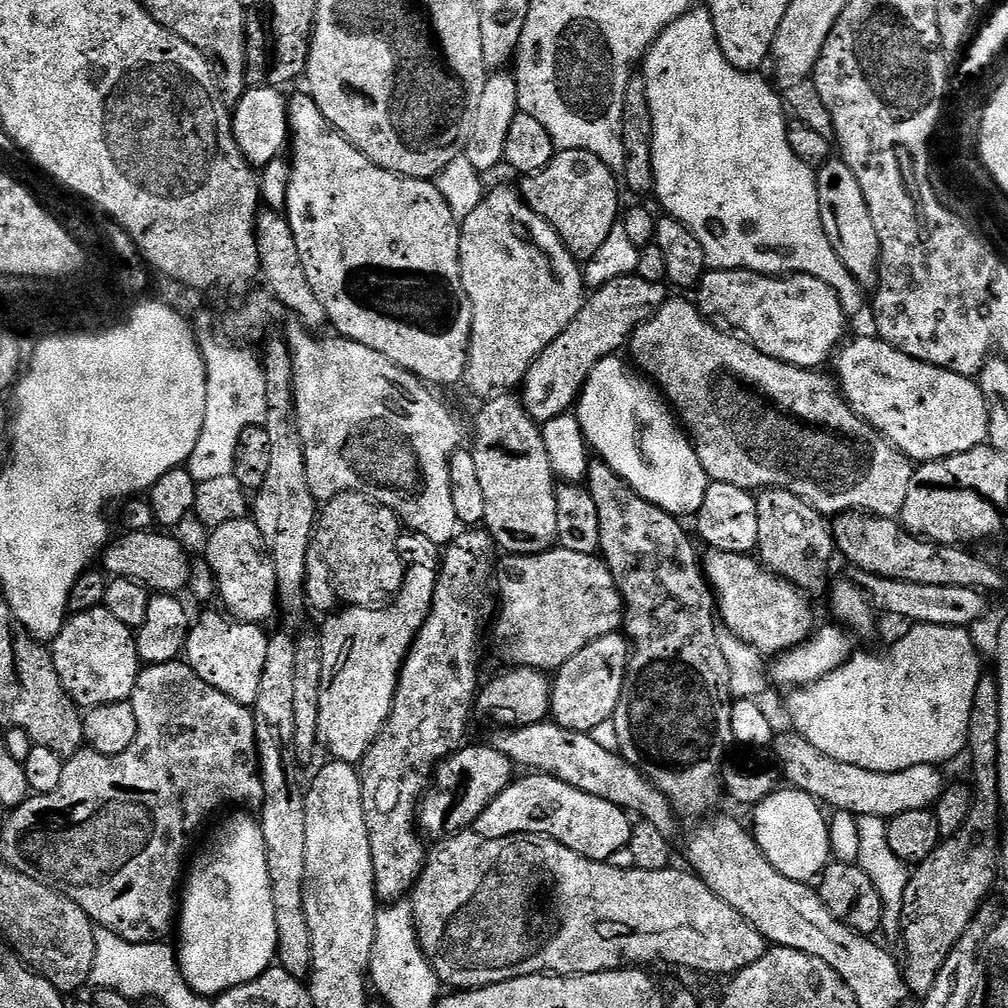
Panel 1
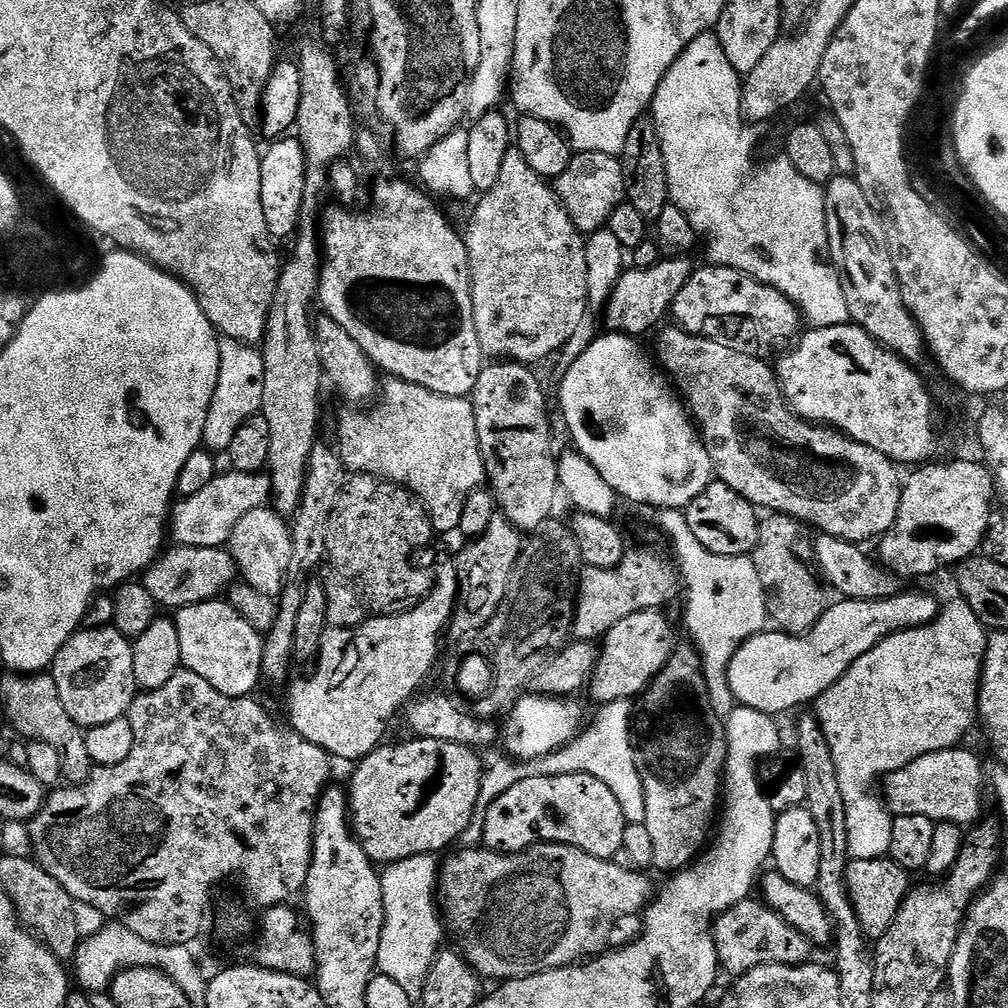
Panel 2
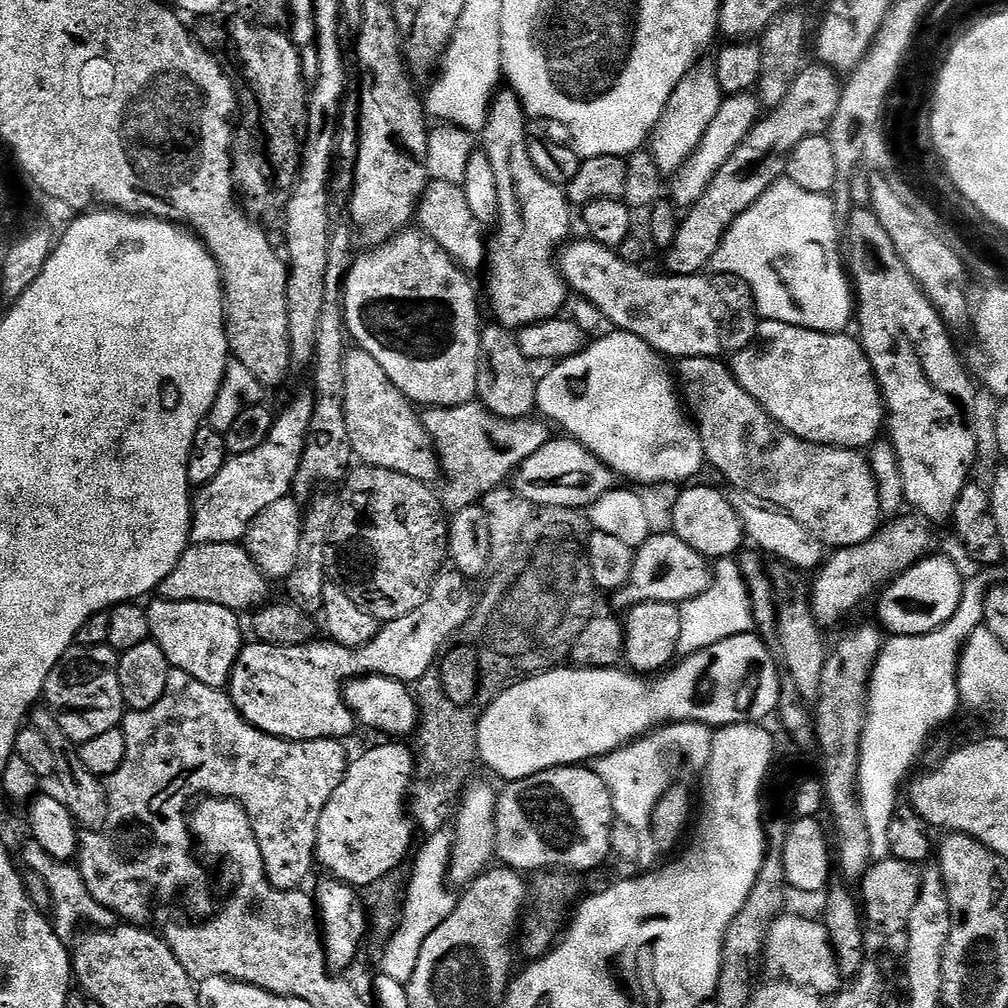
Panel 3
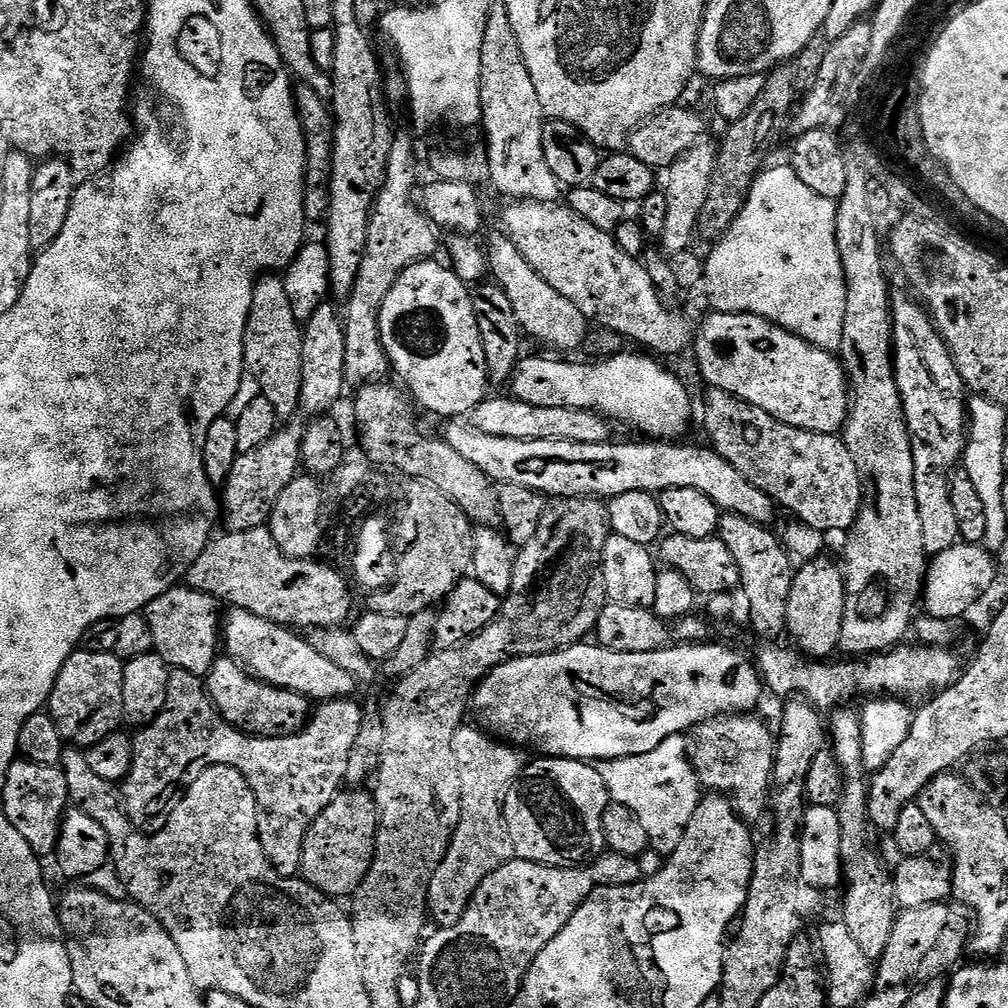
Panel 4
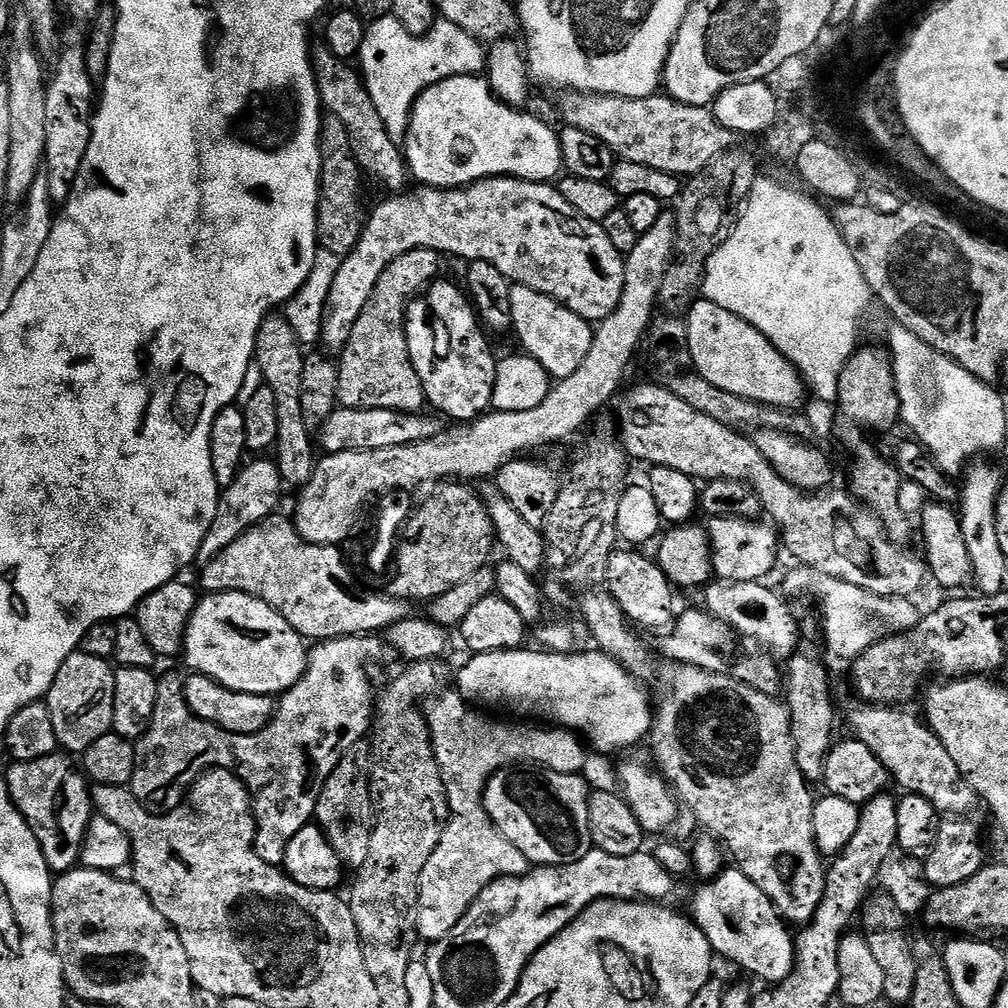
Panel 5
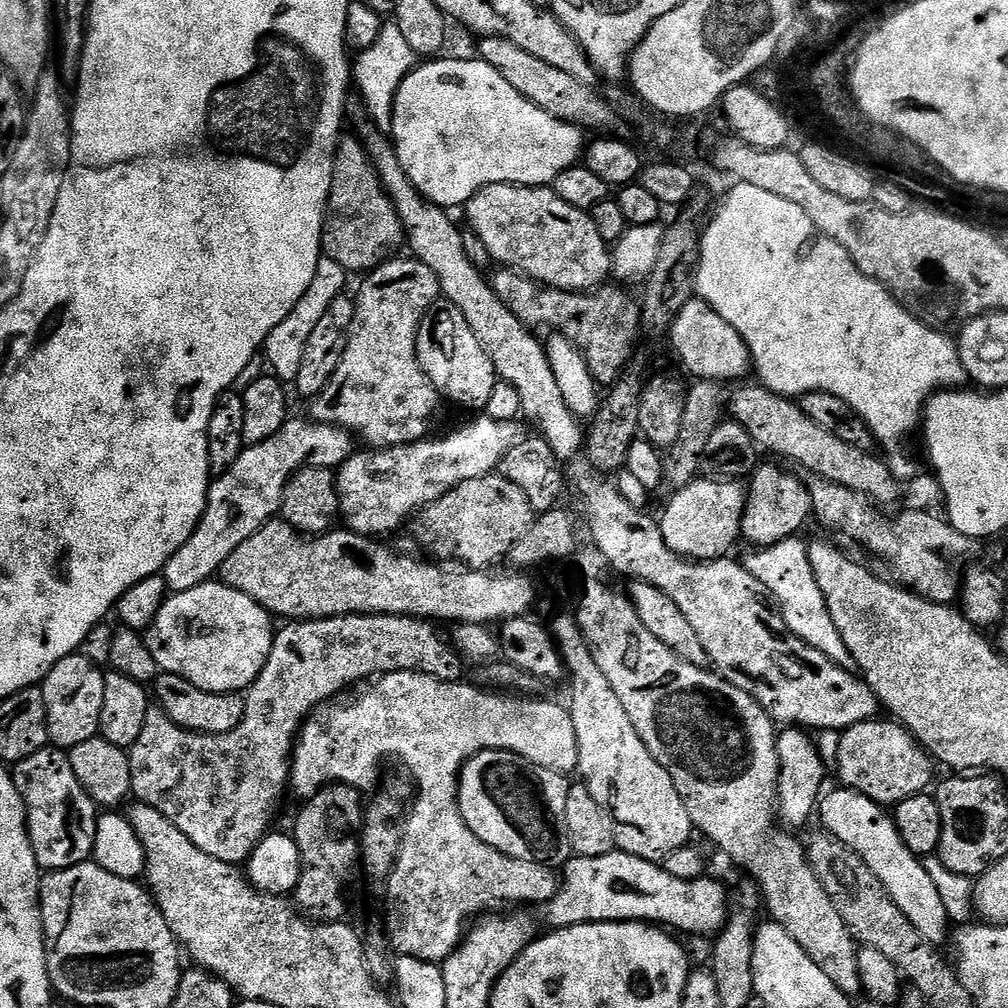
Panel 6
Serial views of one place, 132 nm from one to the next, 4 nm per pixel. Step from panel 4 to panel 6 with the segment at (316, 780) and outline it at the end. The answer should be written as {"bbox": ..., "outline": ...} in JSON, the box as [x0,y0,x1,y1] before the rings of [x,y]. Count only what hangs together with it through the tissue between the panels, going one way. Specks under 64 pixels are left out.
{"bbox":[128,614,465,866],"outline":[[[350,614],[349,616],[331,616],[330,618],[322,618],[321,620],[298,620],[285,623],[283,626],[285,628],[281,632],[279,629],[275,633],[266,666],[261,670],[260,677],[252,684],[250,689],[252,700],[250,696],[250,702],[245,703],[244,720],[238,727],[222,734],[191,732],[189,728],[178,726],[178,722],[171,720],[164,713],[163,708],[152,706],[149,707],[148,713],[146,714],[146,726],[142,726],[142,734],[138,734],[138,742],[134,742],[134,746],[128,752],[128,757],[130,758],[130,774],[132,775],[132,796],[139,803],[149,804],[154,810],[161,812],[170,822],[174,822],[174,826],[178,826],[178,830],[182,830],[182,834],[186,834],[186,838],[190,838],[190,842],[194,842],[194,846],[198,846],[198,850],[202,850],[202,854],[216,856],[218,862],[226,862],[227,864],[237,866],[243,865],[252,857],[252,851],[258,846],[258,842],[262,842],[262,838],[268,835],[270,829],[273,827],[272,819],[275,818],[276,811],[279,810],[280,803],[284,800],[284,795],[289,795],[290,792],[292,754],[300,730],[304,726],[304,721],[321,706],[335,701],[339,697],[336,696],[339,692],[346,691],[351,684],[361,683],[360,685],[363,685],[369,678],[375,678],[385,672],[417,671],[427,676],[437,676],[440,680],[460,682],[465,679],[465,661],[462,659],[461,654],[456,651],[455,644],[452,643],[447,635],[440,636],[439,630],[436,629],[439,627],[431,620],[420,620],[417,616],[363,616],[362,614]]]}

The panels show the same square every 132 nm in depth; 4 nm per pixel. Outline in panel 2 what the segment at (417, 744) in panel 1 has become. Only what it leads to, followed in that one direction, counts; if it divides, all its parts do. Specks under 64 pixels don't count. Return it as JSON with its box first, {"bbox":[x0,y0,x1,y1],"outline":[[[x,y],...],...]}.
{"bbox":[454,514,522,634],"outline":[[[497,514],[493,516],[490,526],[486,526],[483,534],[465,544],[468,545],[454,556],[458,574],[454,620],[456,624],[460,623],[462,627],[469,628],[469,633],[475,634],[486,622],[490,622],[490,618],[494,618],[502,598],[506,598],[512,571],[520,557],[522,533],[505,516]]]}

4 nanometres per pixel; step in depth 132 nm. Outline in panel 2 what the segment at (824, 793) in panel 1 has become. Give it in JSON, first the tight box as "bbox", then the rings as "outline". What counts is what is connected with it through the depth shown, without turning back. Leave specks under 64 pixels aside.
{"bbox":[883,746,984,826],"outline":[[[964,746],[938,750],[934,754],[922,754],[922,758],[914,758],[902,770],[894,770],[889,776],[883,777],[884,800],[893,816],[902,814],[922,814],[922,818],[930,818],[937,822],[971,826],[981,819],[980,811],[984,808],[984,768],[980,760],[972,752],[967,752]]]}

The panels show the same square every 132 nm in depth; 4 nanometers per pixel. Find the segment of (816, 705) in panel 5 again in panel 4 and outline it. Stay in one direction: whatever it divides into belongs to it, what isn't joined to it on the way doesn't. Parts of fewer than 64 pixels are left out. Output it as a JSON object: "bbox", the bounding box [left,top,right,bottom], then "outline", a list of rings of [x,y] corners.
{"bbox":[786,554,844,658],"outline":[[[821,554],[814,560],[803,561],[795,569],[792,585],[790,586],[790,602],[786,606],[788,619],[787,635],[793,636],[795,647],[809,658],[828,658],[840,646],[842,634],[842,614],[844,613],[844,573],[832,560],[827,560],[827,555]]]}

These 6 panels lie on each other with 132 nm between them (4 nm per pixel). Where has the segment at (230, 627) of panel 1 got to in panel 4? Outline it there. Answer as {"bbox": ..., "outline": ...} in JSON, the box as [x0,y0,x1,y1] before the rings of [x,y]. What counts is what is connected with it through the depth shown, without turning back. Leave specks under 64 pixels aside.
{"bbox":[142,586,222,677],"outline":[[[177,586],[154,598],[154,602],[148,604],[142,615],[148,619],[150,634],[154,634],[154,650],[167,662],[169,669],[181,668],[195,676],[207,677],[222,648],[222,605],[219,600],[193,588]]]}

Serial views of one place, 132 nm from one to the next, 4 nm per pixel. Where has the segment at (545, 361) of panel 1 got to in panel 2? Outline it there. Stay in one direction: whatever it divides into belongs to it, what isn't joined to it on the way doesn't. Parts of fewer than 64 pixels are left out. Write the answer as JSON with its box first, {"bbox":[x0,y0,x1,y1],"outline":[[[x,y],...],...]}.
{"bbox":[604,258,694,338],"outline":[[[664,258],[649,268],[629,267],[617,279],[612,291],[607,293],[608,305],[604,308],[604,320],[613,333],[643,338],[663,316],[667,317],[672,304],[678,298],[682,286],[692,277],[694,264],[688,258]]]}

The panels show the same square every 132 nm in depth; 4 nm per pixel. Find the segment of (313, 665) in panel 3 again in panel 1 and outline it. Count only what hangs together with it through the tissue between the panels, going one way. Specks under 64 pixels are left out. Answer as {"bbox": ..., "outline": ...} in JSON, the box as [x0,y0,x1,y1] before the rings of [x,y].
{"bbox":[318,564,437,765],"outline":[[[416,564],[404,573],[404,584],[395,593],[393,604],[375,608],[345,607],[327,617],[324,628],[319,629],[322,642],[322,690],[318,698],[318,730],[320,740],[332,751],[331,755],[347,764],[359,765],[373,742],[380,737],[384,723],[394,702],[400,671],[412,642],[422,630],[434,602],[437,569],[428,564]]]}

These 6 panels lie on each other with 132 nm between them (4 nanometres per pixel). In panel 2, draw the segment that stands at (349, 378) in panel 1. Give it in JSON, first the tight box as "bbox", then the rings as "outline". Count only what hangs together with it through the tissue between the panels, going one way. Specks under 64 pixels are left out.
{"bbox":[334,378,486,533],"outline":[[[388,378],[385,381],[378,396],[380,405],[377,408],[348,410],[352,412],[341,414],[340,421],[336,424],[334,441],[334,447],[340,453],[340,461],[349,473],[378,476],[381,480],[405,485],[407,491],[427,508],[430,523],[437,533],[455,533],[462,522],[462,510],[468,495],[477,491],[486,480],[471,399],[434,394],[405,380]]]}

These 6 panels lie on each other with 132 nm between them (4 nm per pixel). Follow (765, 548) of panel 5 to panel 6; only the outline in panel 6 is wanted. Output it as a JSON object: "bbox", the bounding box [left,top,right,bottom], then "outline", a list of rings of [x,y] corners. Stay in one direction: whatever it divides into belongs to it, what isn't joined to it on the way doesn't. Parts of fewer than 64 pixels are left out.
{"bbox":[740,463,813,549],"outline":[[[761,463],[759,467],[751,473],[752,488],[748,492],[748,501],[744,507],[744,520],[740,523],[740,530],[743,539],[749,540],[750,543],[756,544],[757,549],[764,549],[774,546],[783,540],[795,537],[800,531],[799,528],[807,522],[808,516],[813,515],[812,510],[812,493],[807,483],[803,484],[798,477],[792,472],[787,472],[784,468],[779,468],[776,464]]]}

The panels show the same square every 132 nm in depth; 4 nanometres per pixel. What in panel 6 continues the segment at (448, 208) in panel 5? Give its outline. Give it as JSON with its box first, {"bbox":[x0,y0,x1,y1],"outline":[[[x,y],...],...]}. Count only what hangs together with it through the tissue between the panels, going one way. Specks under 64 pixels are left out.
{"bbox":[466,184,612,292],"outline":[[[491,184],[486,186],[478,194],[474,194],[474,198],[469,200],[466,205],[468,211],[467,227],[474,233],[478,234],[478,238],[482,238],[482,242],[486,245],[486,250],[490,250],[493,261],[497,265],[504,268],[515,268],[523,276],[528,276],[531,280],[545,288],[557,288],[563,292],[590,292],[605,283],[604,279],[612,276],[612,254],[610,245],[602,238],[602,234],[598,234],[598,230],[594,227],[591,215],[582,210],[578,210],[574,206],[570,206],[570,202],[562,202],[562,198],[558,198],[555,190],[548,186],[529,186],[527,184]]]}

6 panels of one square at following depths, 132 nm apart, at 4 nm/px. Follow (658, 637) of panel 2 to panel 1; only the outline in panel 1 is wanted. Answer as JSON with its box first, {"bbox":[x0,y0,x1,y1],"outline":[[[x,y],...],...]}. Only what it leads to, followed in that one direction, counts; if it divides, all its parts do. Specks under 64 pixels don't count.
{"bbox":[551,632,630,732],"outline":[[[611,632],[578,650],[552,680],[551,719],[566,730],[591,732],[616,715],[616,707],[628,673],[630,644],[620,632]]]}

